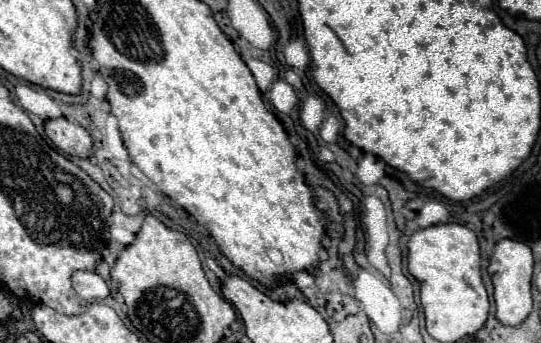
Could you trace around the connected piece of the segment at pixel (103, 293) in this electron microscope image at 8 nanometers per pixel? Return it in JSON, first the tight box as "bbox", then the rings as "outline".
{"bbox":[73,271,111,303],"outline":[[[77,271],[73,275],[73,287],[75,287],[77,295],[81,299],[85,299],[87,303],[101,301],[101,299],[109,297],[109,293],[111,293],[107,283],[95,271]]]}

